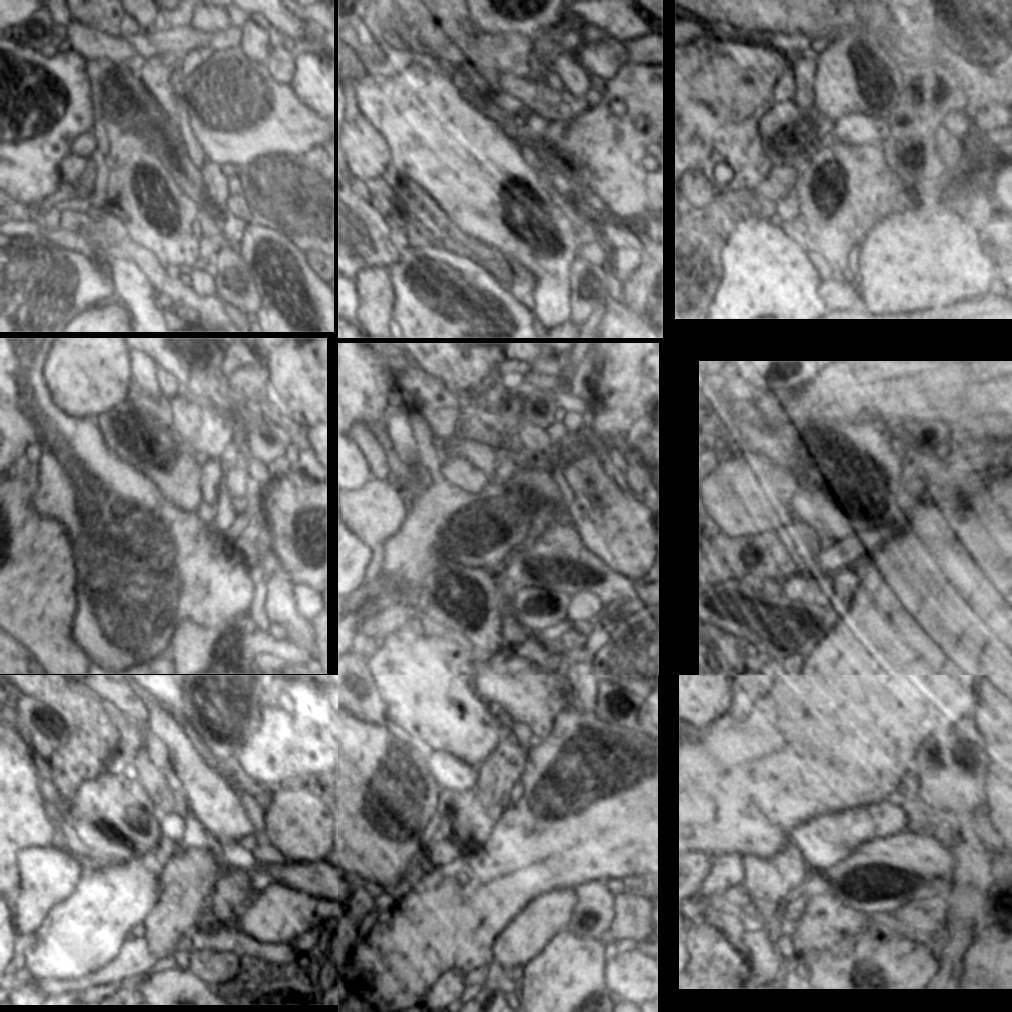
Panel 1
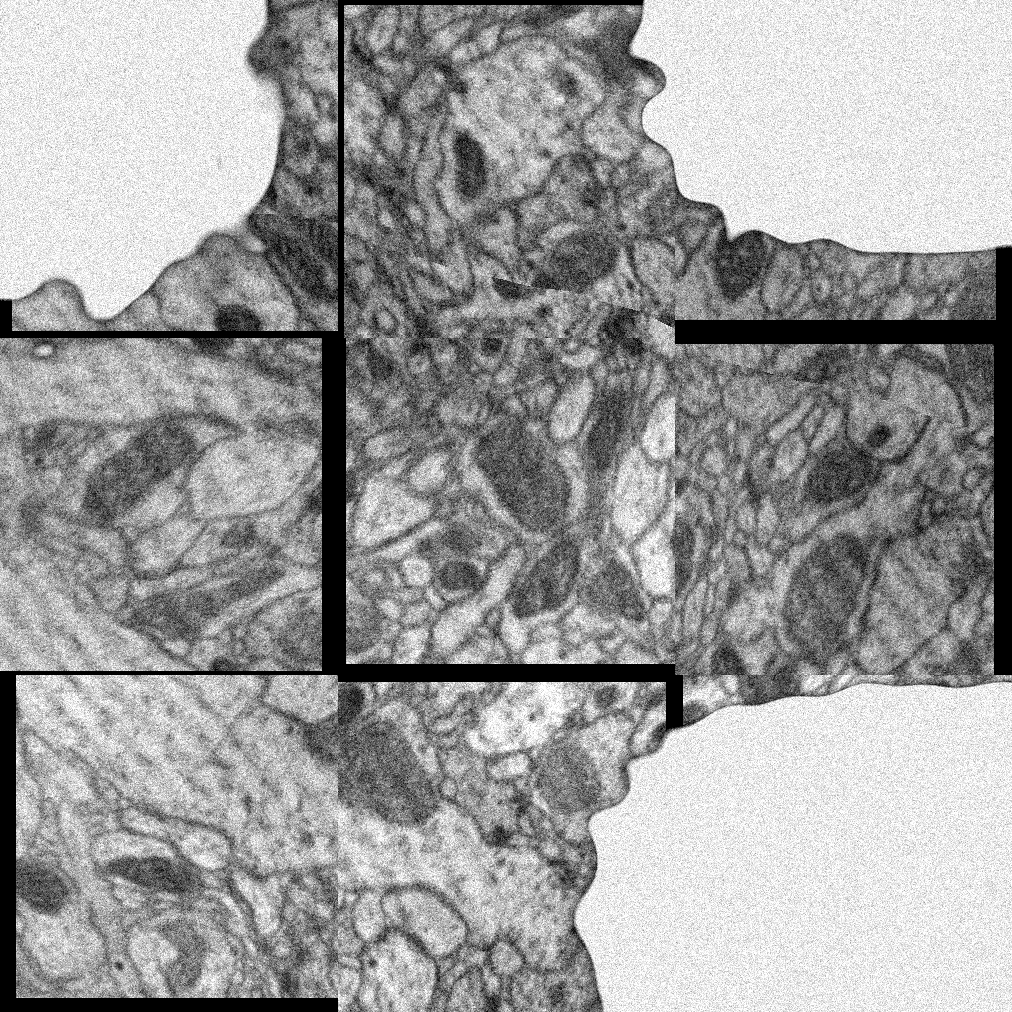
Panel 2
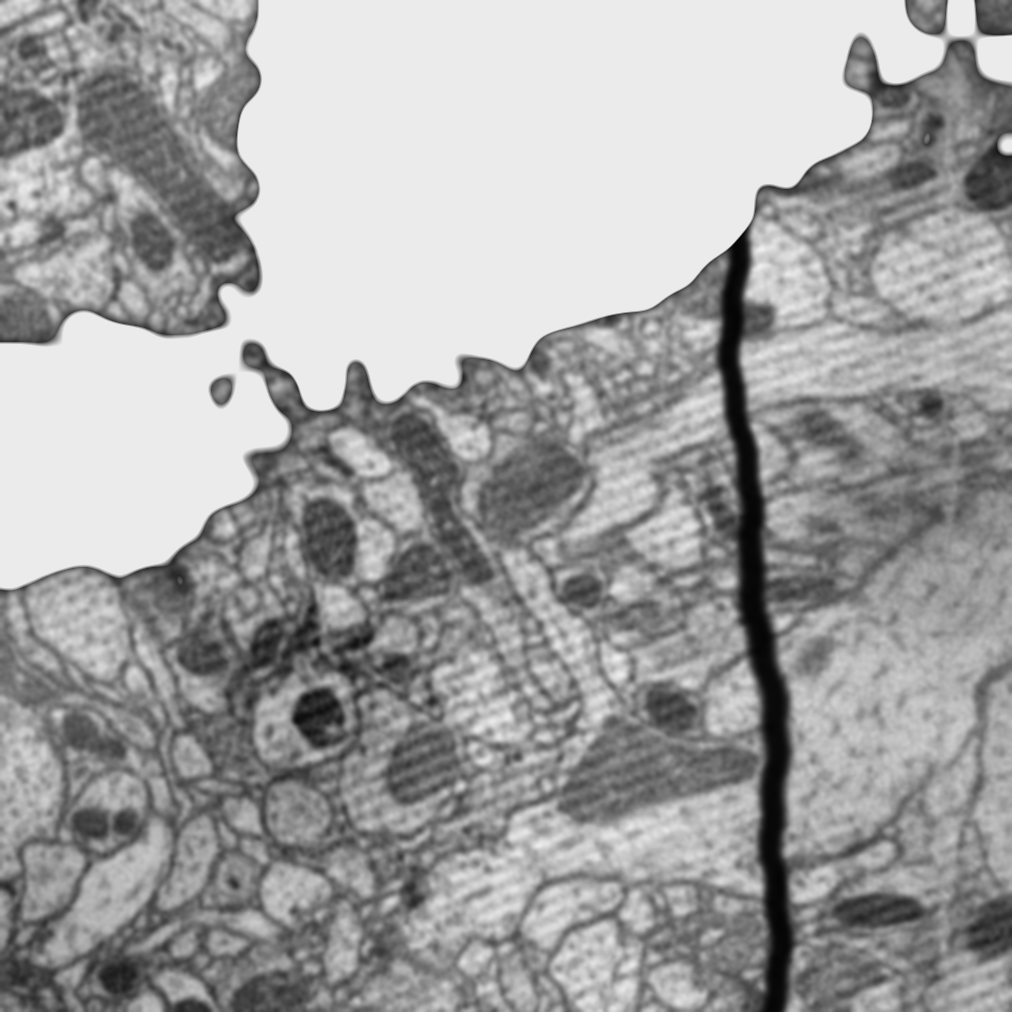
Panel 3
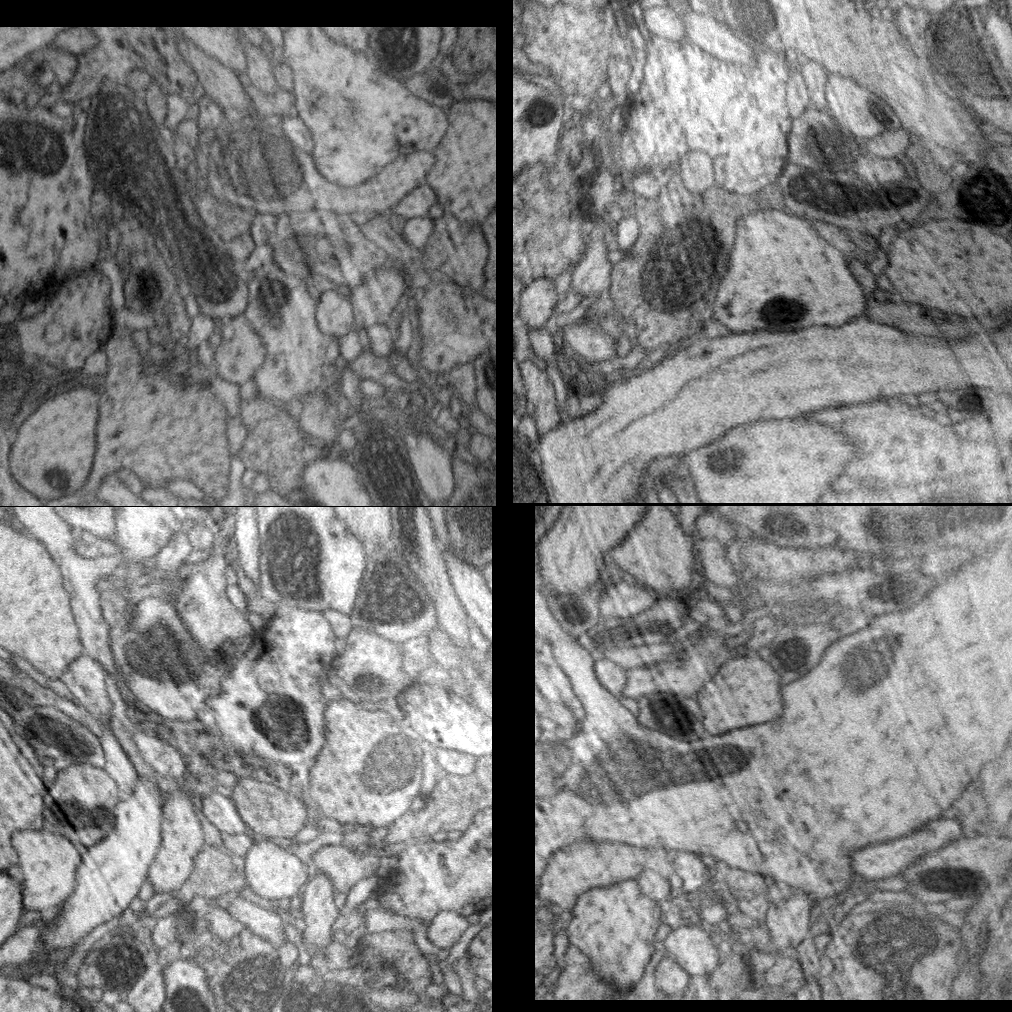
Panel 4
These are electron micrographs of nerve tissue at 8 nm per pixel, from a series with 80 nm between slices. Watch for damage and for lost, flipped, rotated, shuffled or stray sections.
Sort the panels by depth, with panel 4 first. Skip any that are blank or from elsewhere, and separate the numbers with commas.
4, 3, 2, 1

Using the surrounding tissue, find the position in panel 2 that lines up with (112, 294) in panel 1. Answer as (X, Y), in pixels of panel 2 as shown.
(909, 351)

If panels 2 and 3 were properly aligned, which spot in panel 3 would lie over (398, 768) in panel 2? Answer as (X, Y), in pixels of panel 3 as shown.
(602, 767)

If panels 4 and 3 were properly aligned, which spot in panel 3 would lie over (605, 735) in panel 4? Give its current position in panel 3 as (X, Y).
(601, 734)

